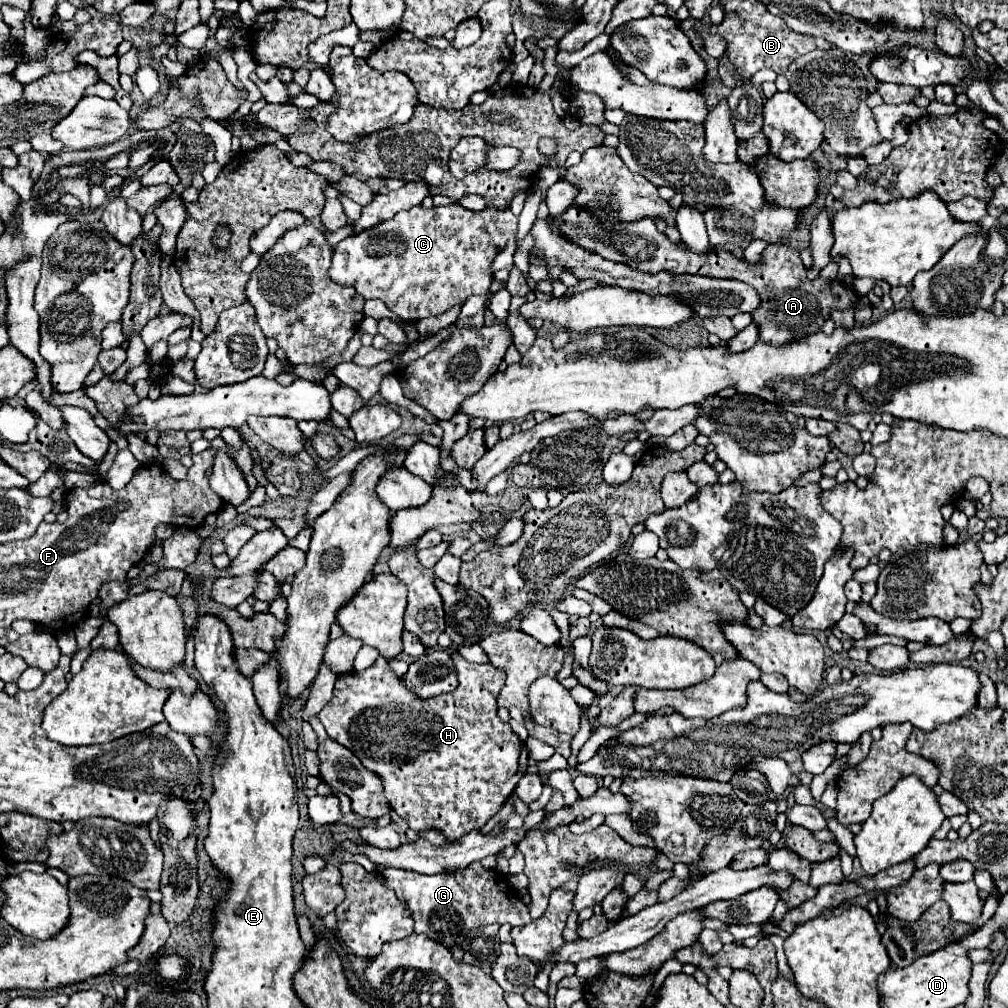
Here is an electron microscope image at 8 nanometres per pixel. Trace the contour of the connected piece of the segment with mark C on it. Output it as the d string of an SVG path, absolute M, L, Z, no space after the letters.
M421 205L413 207L413 209L407 209L403 213L397 213L393 219L389 221L383 221L363 233L357 233L357 235L351 235L347 239L343 239L335 249L333 249L333 263L331 263L331 269L329 269L329 277L339 283L339 285L349 285L353 287L359 295L363 295L365 299L381 299L387 309L391 309L399 321L405 321L405 323L413 323L413 321L419 321L419 319L425 319L425 317L431 317L431 315L441 315L445 313L449 307L453 307L455 303L461 303L465 301L467 297L471 295L483 295L489 291L489 285L493 283L493 277L491 277L491 261L495 259L495 255L505 247L505 243L515 235L517 231L517 217L509 211L509 209L493 209L493 207L487 207L483 211L469 211L461 205L449 205L449 207L431 207L431 209L425 209Z

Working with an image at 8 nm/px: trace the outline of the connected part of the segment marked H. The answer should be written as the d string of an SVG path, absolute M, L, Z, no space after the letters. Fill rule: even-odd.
M453 651L451 657L459 677L459 687L453 693L421 699L403 685L389 667L389 661L379 657L375 665L361 673L351 671L339 675L333 699L317 715L331 739L351 749L369 771L381 777L391 809L403 817L411 829L437 829L447 841L455 841L469 831L479 831L509 799L525 775L529 761L525 743L513 733L511 725L497 715L497 695L505 685L505 673L491 663L469 663L457 651Z

